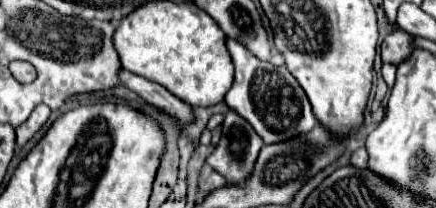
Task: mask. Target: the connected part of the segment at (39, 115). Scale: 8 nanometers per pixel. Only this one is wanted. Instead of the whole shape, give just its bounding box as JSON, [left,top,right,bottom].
[16,103,50,145]

